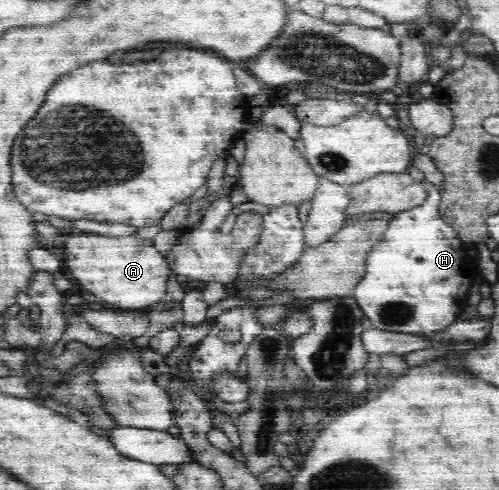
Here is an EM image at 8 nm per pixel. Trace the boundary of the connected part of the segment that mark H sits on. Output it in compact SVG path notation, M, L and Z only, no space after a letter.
M435 186L429 187L427 197L421 201L419 205L411 206L409 209L401 210L393 215L392 219L388 221L382 237L379 238L381 241L377 241L375 245L371 245L371 249L367 249L367 253L365 253L365 263L363 263L365 271L363 271L361 279L359 279L357 285L353 287L350 294L358 301L358 304L364 311L364 315L372 322L372 326L377 329L400 330L403 333L433 333L435 329L441 329L443 325L449 325L449 321L455 319L461 306L466 302L469 296L471 279L465 272L465 256L468 249L465 247L465 243L458 238L458 234L452 225L445 223L441 219L441 216L439 216L439 199L441 199L441 196L438 195L437 188L435 188Z

